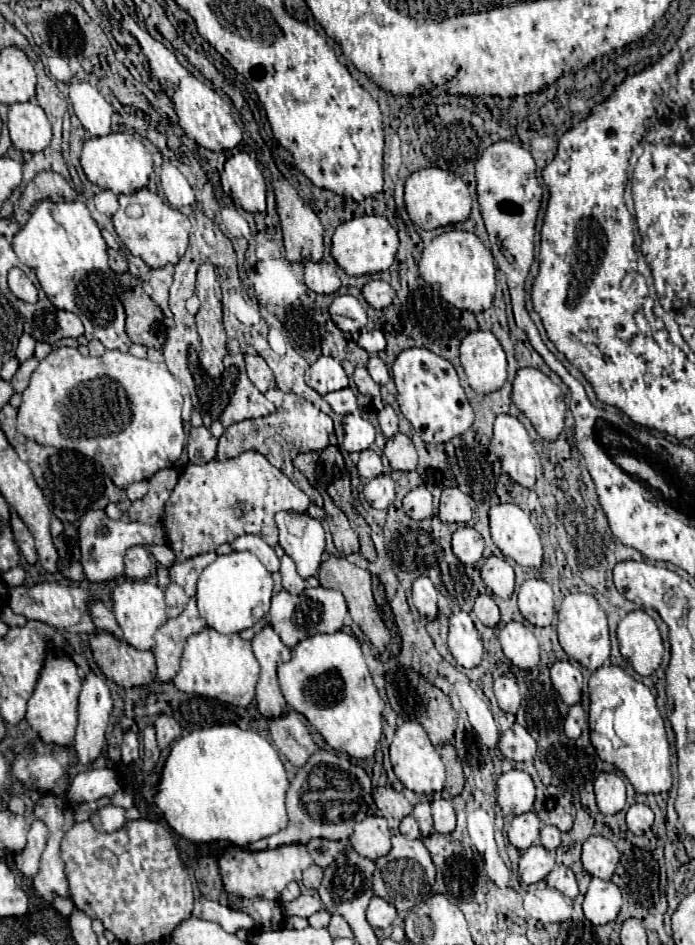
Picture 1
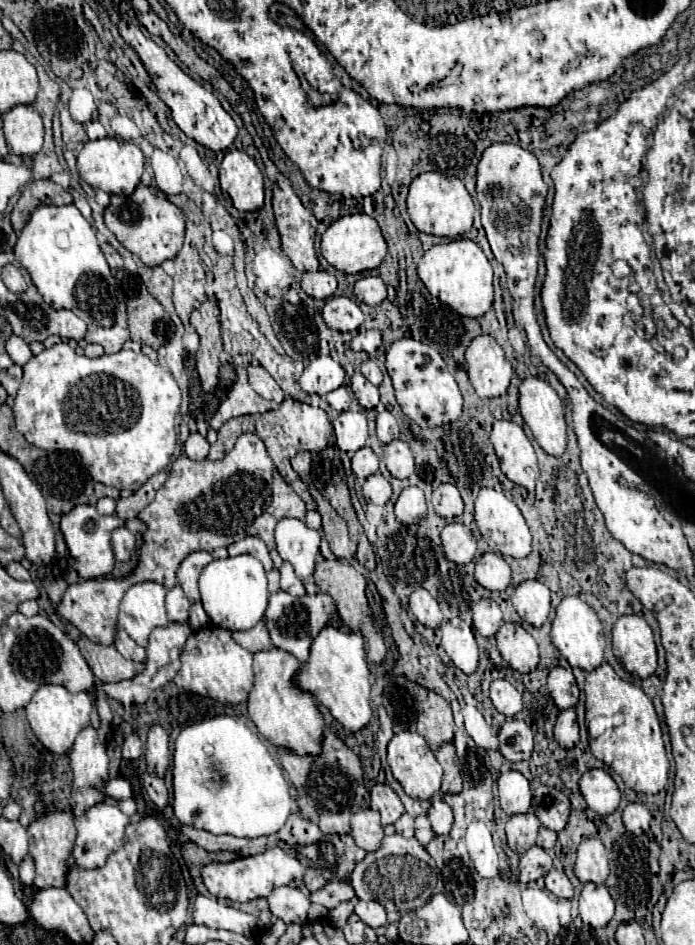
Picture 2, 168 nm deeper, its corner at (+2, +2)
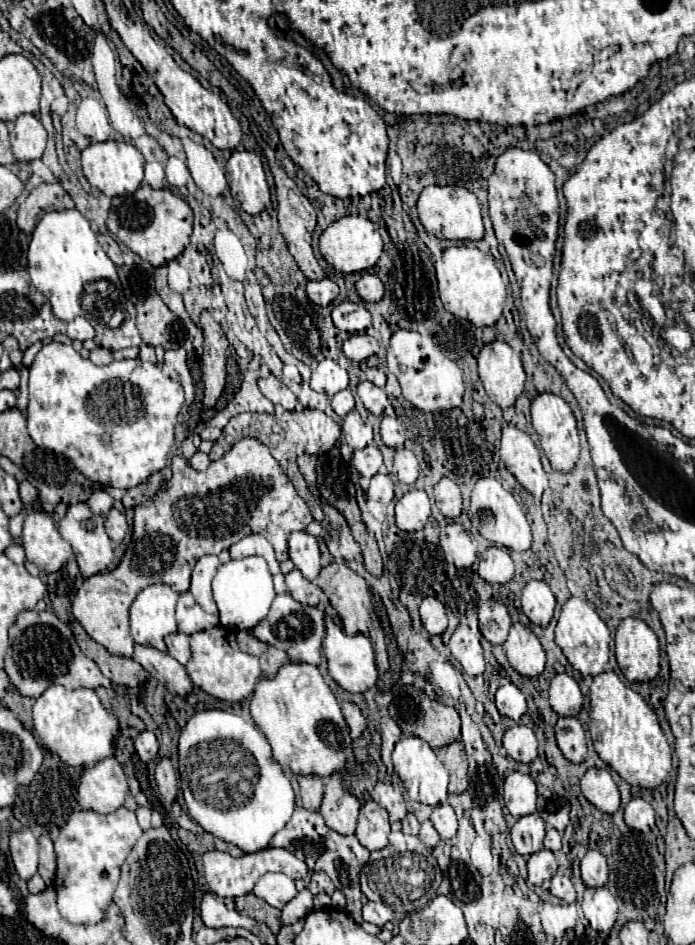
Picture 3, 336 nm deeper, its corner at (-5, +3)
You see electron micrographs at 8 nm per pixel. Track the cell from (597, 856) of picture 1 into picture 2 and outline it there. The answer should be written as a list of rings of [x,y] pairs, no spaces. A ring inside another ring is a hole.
[[[587,837],[585,841],[581,841],[577,849],[575,875],[581,883],[605,883],[605,879],[609,877],[609,859],[601,839]]]

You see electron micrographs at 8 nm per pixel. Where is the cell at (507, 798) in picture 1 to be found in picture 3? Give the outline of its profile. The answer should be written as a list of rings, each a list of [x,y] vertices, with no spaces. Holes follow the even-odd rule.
[[[512,772],[504,780],[504,804],[518,820],[536,812],[536,782],[522,772]]]

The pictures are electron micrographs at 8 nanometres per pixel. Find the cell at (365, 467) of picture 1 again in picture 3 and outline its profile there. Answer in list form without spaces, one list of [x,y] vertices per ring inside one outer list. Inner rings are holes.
[[[376,444],[366,446],[362,450],[356,450],[352,456],[352,466],[360,472],[364,478],[372,478],[382,470],[382,454],[376,448]]]

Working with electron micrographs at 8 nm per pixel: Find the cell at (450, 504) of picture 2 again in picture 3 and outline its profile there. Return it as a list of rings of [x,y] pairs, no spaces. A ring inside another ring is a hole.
[[[442,478],[436,486],[434,486],[434,498],[436,498],[436,506],[438,510],[446,516],[446,518],[458,518],[462,512],[462,496],[460,496],[460,488],[456,482],[452,482],[450,478]]]

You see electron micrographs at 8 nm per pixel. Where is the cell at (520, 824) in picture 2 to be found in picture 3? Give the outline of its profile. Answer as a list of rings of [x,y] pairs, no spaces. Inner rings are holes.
[[[528,814],[524,818],[520,818],[514,826],[512,826],[512,844],[516,848],[518,854],[522,856],[530,856],[534,852],[542,850],[542,840],[544,840],[544,822],[540,818],[540,814]]]

